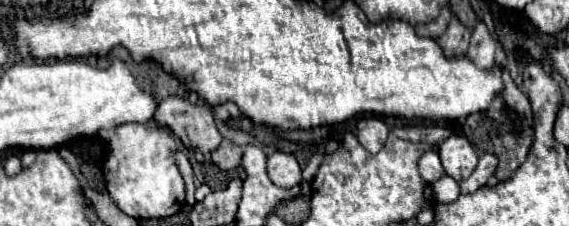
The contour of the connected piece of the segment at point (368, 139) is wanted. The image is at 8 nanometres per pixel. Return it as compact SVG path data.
M368 117L358 121L358 141L368 153L378 153L384 147L386 137L388 137L388 127L380 119Z

